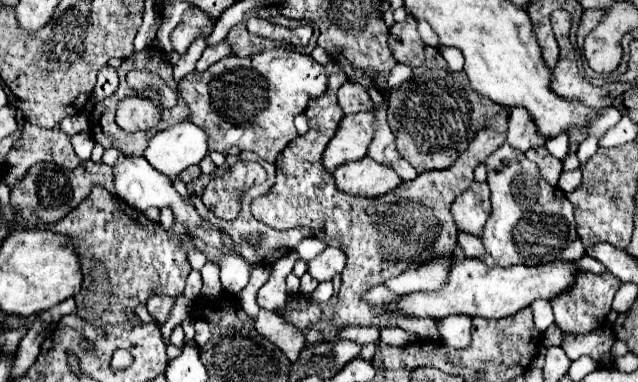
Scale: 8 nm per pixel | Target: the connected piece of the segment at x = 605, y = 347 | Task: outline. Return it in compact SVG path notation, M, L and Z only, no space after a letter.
M598 328L590 334L584 336L564 336L562 350L570 360L576 360L580 356L591 356L596 361L600 361L606 352L610 352L616 336L612 328Z

